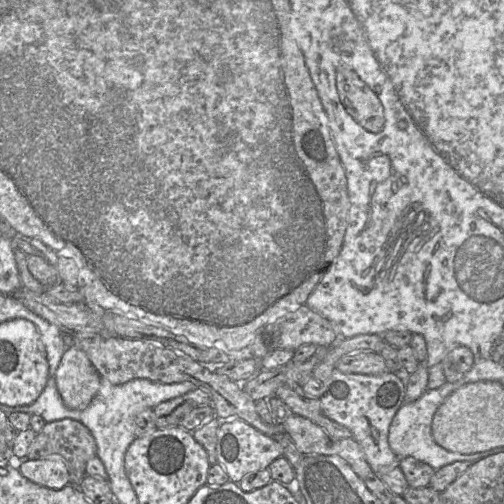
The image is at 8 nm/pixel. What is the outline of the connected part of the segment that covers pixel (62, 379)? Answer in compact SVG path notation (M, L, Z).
M70 346L56 369L55 383L64 405L82 410L98 393L101 377L86 353L77 346Z

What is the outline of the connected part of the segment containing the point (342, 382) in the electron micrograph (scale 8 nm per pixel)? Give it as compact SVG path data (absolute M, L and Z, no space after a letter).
M335 369L322 383L324 393L319 398L322 414L351 431L375 474L382 477L396 468L400 459L389 445L388 433L395 414L406 403L403 381L391 371L367 375L343 373Z

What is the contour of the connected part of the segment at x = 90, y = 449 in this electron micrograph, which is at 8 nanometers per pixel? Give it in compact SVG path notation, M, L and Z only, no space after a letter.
M62 419L44 425L29 446L25 459L37 460L48 457L62 459L69 471L69 485L77 488L87 475L85 472L87 462L95 456L97 456L97 445L89 429L79 421Z

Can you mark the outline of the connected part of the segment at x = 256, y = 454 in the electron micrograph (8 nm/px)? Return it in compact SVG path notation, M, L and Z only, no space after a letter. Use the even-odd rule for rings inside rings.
M231 419L217 430L216 459L229 480L238 484L246 475L268 469L277 458L283 457L282 446L241 419Z

